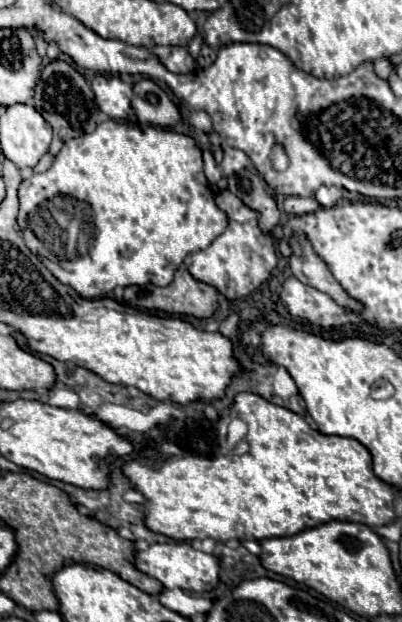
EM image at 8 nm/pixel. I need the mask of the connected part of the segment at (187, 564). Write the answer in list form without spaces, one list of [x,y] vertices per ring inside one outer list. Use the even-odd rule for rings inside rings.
[[[155,543],[149,545],[145,551],[135,553],[135,567],[157,581],[163,583],[165,589],[183,589],[183,591],[211,591],[217,585],[219,575],[219,563],[213,555],[193,549],[189,543]]]

